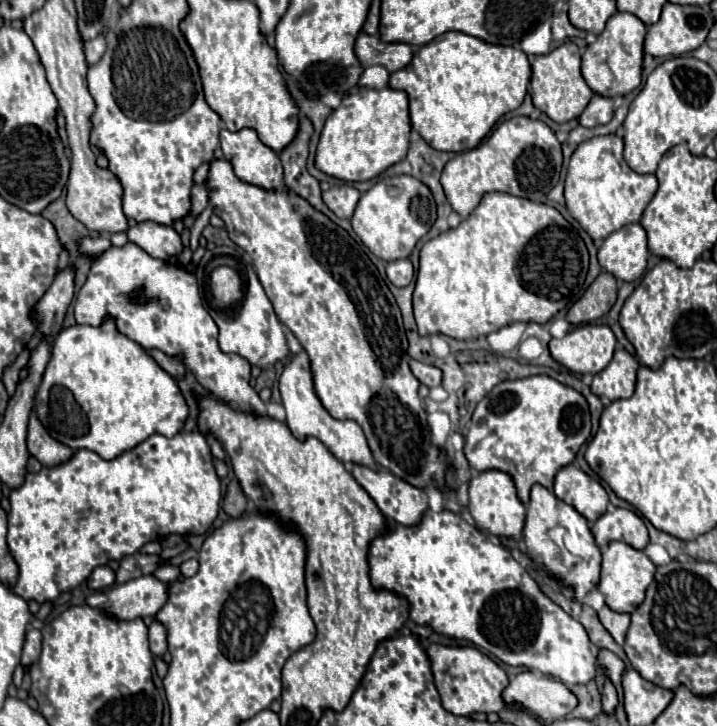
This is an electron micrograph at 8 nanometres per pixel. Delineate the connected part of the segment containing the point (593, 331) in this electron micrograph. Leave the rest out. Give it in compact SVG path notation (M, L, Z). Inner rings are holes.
M578 325L562 339L548 343L554 361L562 363L572 373L600 373L612 359L616 337L608 325Z

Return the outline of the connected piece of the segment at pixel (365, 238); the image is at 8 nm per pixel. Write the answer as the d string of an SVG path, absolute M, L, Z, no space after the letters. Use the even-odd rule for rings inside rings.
M410 175L388 177L378 181L368 193L358 201L352 215L352 227L362 243L382 261L406 259L416 247L418 239L428 233L436 221L436 203L430 189Z

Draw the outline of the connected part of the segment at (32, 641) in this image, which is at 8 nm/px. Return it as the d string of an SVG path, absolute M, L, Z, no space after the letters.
M30 629L26 633L26 643L24 643L24 649L22 649L20 659L22 667L28 667L30 663L34 663L40 655L40 649L42 649L42 633L38 629Z

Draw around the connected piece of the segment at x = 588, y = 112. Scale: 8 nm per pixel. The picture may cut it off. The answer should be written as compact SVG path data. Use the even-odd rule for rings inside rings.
M594 95L590 99L590 103L586 105L586 109L582 111L582 115L578 117L578 123L582 127L596 127L596 125L604 125L612 119L614 109L612 109L612 99L602 97L602 95Z

